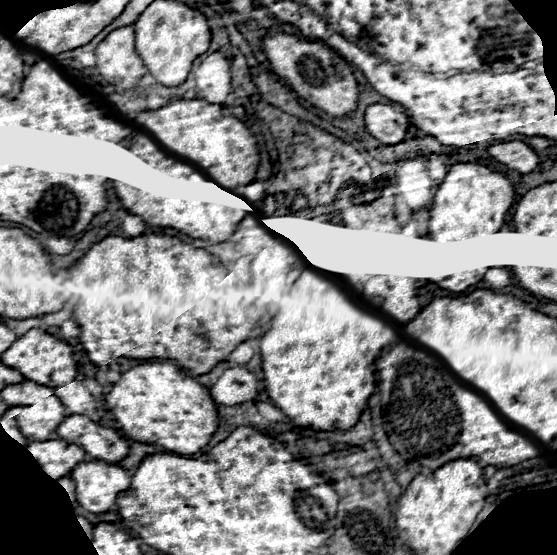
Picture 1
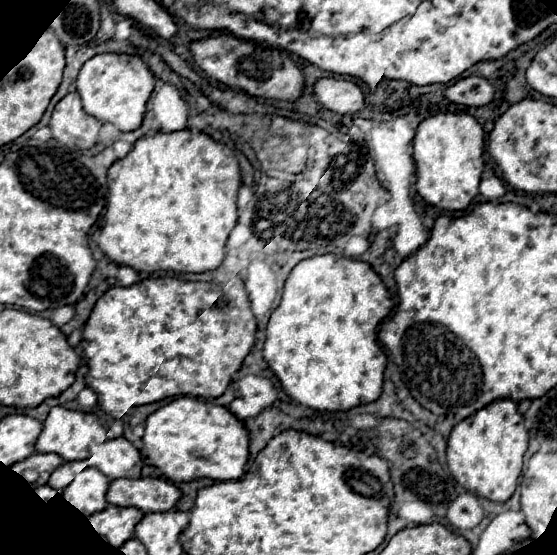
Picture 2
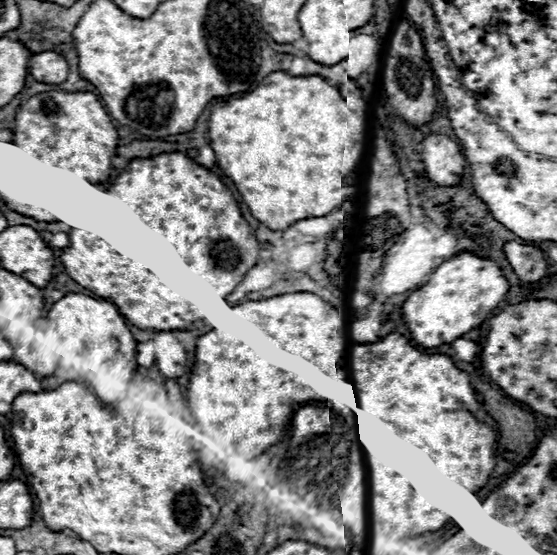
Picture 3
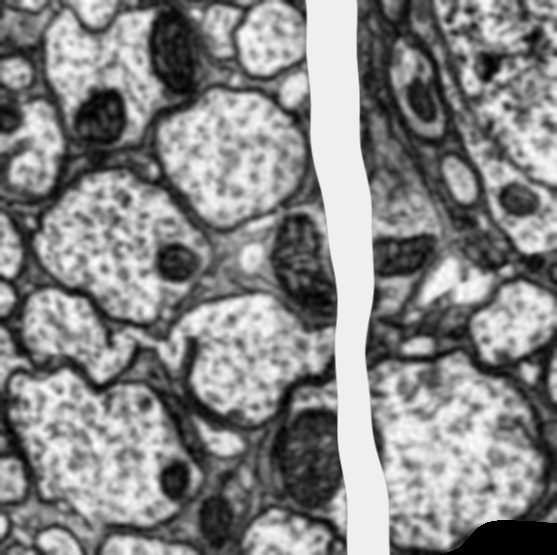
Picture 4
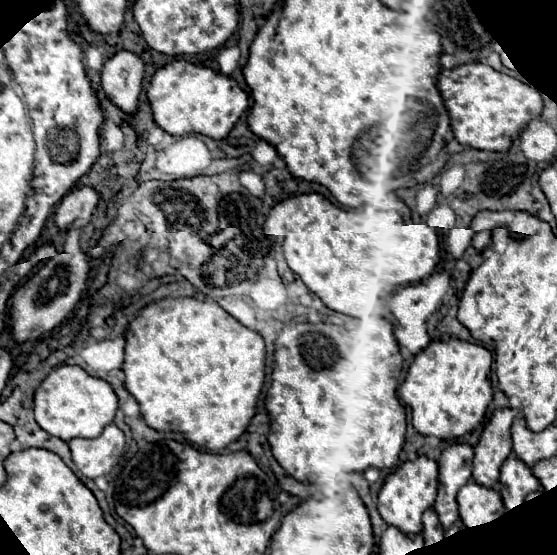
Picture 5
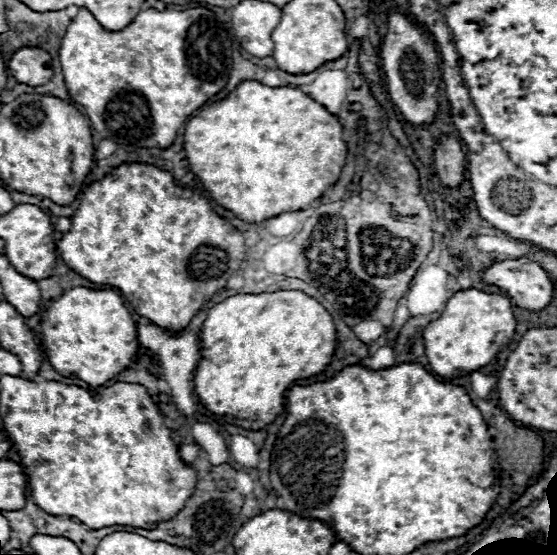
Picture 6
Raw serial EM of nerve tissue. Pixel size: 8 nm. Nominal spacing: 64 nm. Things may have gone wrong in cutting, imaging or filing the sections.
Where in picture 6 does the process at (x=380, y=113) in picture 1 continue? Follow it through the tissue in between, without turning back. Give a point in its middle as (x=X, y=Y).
(x=450, y=160)

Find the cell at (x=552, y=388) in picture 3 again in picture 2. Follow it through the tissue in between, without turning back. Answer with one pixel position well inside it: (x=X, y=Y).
(x=540, y=148)

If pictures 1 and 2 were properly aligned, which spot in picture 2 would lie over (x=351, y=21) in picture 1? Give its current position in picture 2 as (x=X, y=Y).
(x=279, y=12)

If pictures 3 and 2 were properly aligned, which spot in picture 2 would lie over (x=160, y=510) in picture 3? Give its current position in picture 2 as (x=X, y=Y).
(x=347, y=501)

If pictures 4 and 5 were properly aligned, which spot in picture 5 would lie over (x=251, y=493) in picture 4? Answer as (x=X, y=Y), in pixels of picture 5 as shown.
(x=460, y=165)

